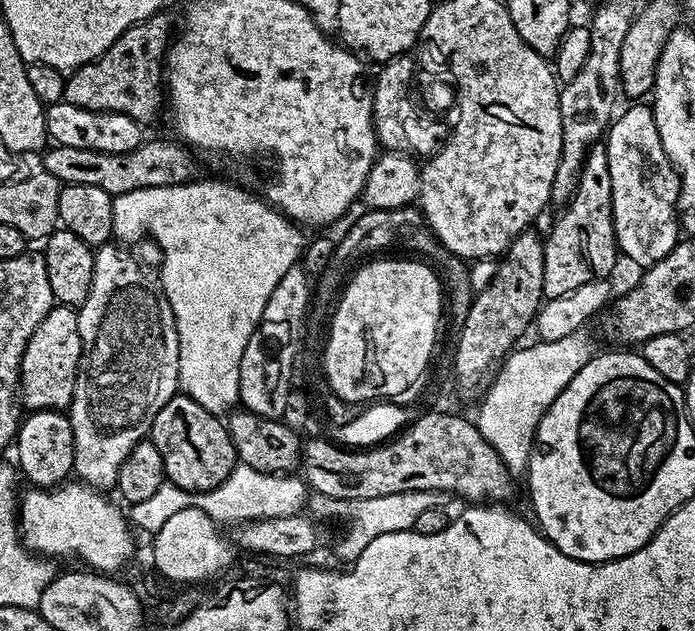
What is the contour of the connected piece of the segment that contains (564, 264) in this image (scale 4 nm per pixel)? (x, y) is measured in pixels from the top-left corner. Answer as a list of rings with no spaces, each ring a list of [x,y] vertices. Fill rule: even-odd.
[[[603,143],[593,146],[578,182],[578,190],[572,201],[563,205],[556,225],[544,240],[544,294],[545,297],[570,294],[586,282],[611,277],[612,267],[618,260],[614,218],[612,217],[612,191],[610,190],[610,158]]]

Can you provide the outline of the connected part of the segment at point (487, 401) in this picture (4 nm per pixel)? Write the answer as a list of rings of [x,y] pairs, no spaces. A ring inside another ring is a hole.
[[[587,331],[566,334],[566,338],[540,340],[536,344],[517,347],[504,357],[495,369],[488,393],[480,400],[480,409],[474,415],[477,430],[494,446],[498,458],[506,466],[513,478],[520,478],[528,471],[528,460],[536,442],[536,431],[546,414],[546,410],[562,394],[566,386],[590,362],[594,355],[592,340]]]

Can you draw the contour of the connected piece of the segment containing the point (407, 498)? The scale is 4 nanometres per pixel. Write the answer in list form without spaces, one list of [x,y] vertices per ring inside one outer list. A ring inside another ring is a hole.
[[[395,492],[365,500],[335,500],[329,496],[313,495],[306,508],[313,517],[321,516],[324,520],[341,520],[344,523],[344,533],[336,544],[336,552],[345,562],[351,562],[357,560],[374,538],[382,538],[382,534],[413,531],[417,517],[431,507],[441,507],[445,503],[443,500],[446,496],[442,492]]]

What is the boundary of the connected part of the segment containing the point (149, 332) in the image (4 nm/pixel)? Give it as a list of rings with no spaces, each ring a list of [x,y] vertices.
[[[116,242],[99,245],[94,252],[94,278],[86,302],[80,305],[80,368],[76,371],[76,389],[67,409],[74,436],[75,479],[90,488],[112,490],[126,454],[152,431],[152,423],[171,396],[177,395],[178,330],[168,301],[144,277],[140,264],[127,247]]]

